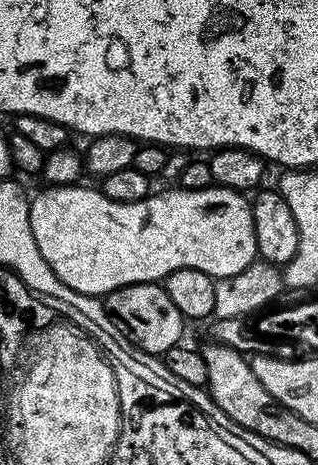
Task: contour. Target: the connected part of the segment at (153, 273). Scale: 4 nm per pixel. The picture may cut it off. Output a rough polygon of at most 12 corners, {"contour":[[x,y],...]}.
{"contour":[[211,185],[29,200],[32,237],[76,293],[258,259],[254,209]]}

